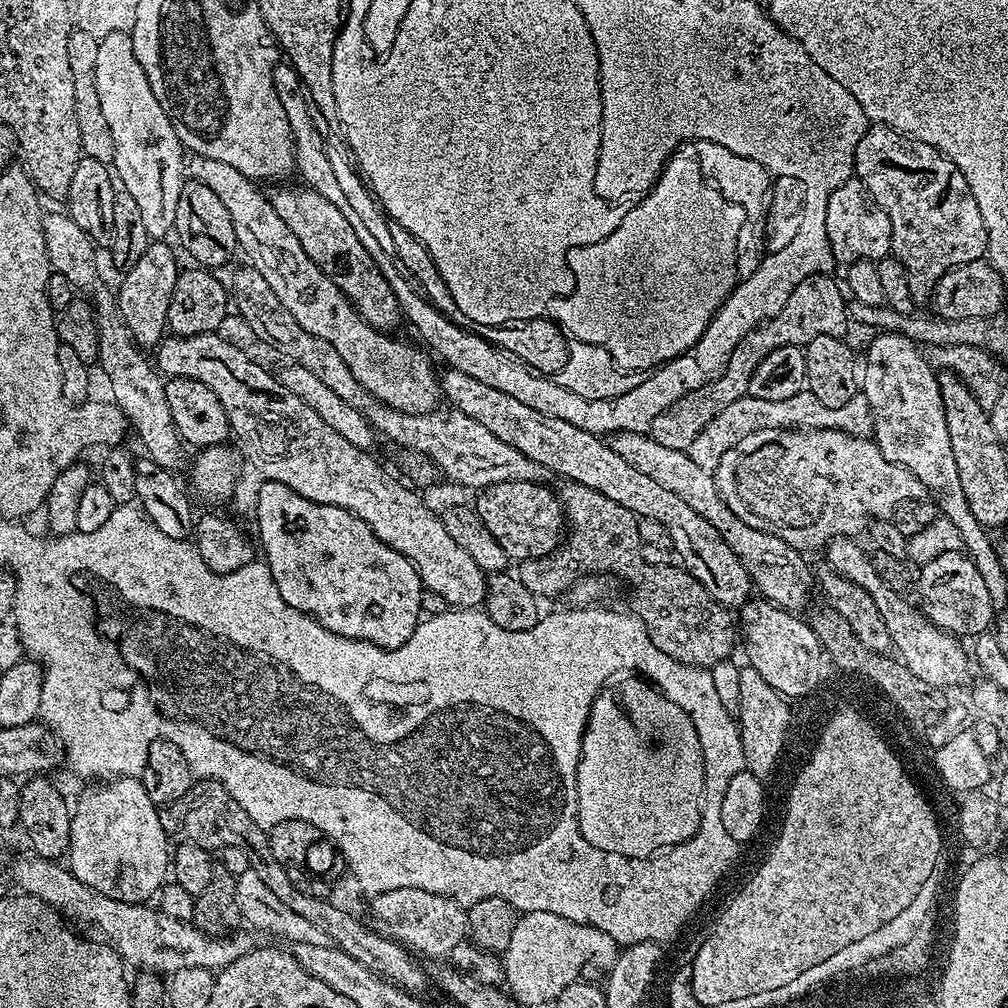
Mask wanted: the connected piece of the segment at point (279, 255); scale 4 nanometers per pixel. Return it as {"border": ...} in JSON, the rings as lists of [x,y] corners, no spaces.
{"border":[[[193,155],[187,161],[186,172],[191,179],[208,184],[210,190],[214,190],[214,194],[218,194],[218,198],[222,198],[222,206],[226,206],[226,210],[230,210],[230,218],[233,219],[237,245],[242,252],[244,248],[245,254],[252,259],[249,260],[251,267],[256,268],[259,274],[266,278],[270,289],[278,294],[279,301],[286,306],[286,309],[290,310],[304,330],[317,335],[318,338],[325,339],[326,342],[330,342],[331,346],[334,346],[335,350],[338,350],[350,373],[364,387],[365,391],[396,411],[410,413],[437,411],[438,404],[436,403],[441,403],[442,391],[438,372],[436,376],[435,370],[432,369],[433,357],[419,343],[416,345],[411,344],[408,340],[395,340],[392,337],[395,335],[372,327],[358,315],[356,307],[352,305],[348,295],[342,290],[338,290],[338,286],[334,286],[334,282],[330,282],[330,278],[326,278],[326,274],[322,274],[322,270],[308,257],[306,250],[302,250],[302,246],[298,242],[298,238],[294,238],[290,226],[286,226],[286,222],[282,222],[282,218],[278,216],[274,206],[271,205],[269,197],[264,192],[260,193],[256,189],[259,187],[253,181],[247,180],[238,170],[234,170],[234,166],[220,162],[218,158],[206,158],[198,155]]]}

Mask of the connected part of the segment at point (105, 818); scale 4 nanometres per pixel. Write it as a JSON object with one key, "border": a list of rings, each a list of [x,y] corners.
{"border":[[[117,776],[92,788],[74,804],[66,864],[74,878],[106,898],[144,904],[157,895],[170,876],[170,841],[160,821],[160,808],[146,794],[143,779]]]}

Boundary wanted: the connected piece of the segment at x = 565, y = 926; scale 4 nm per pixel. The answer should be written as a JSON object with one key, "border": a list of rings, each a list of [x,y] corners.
{"border":[[[525,912],[517,919],[514,934],[510,934],[510,946],[506,946],[502,953],[504,984],[517,1005],[524,1006],[535,996],[545,996],[548,1002],[552,1002],[560,992],[562,982],[577,979],[582,966],[596,964],[607,970],[617,955],[614,938],[594,926],[570,922],[558,918],[558,914]]]}

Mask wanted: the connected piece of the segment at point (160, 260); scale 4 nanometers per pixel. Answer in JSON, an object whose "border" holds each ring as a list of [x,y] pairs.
{"border":[[[149,242],[142,258],[134,262],[124,273],[124,281],[118,287],[118,299],[122,318],[141,346],[159,345],[168,327],[168,311],[170,310],[170,298],[174,294],[174,282],[180,276],[181,265],[176,265],[176,256],[168,242]]]}

